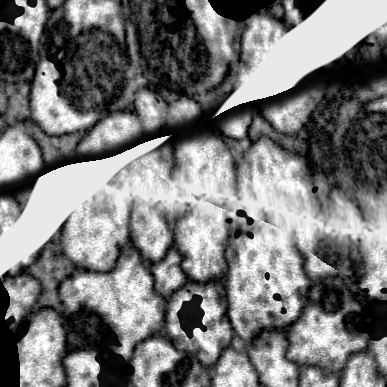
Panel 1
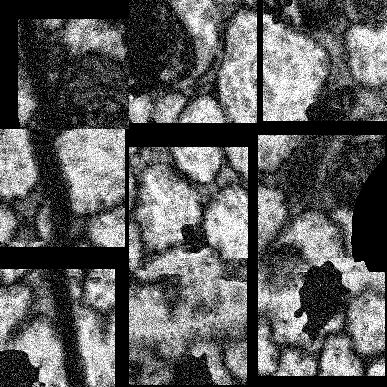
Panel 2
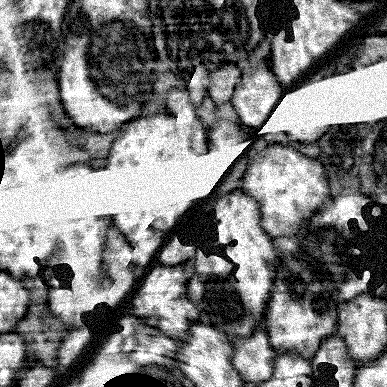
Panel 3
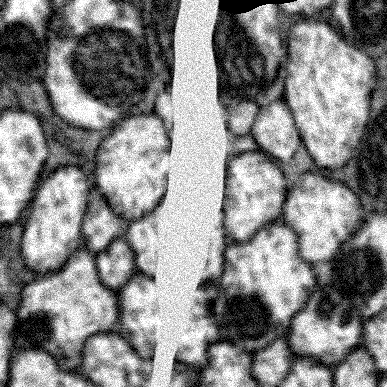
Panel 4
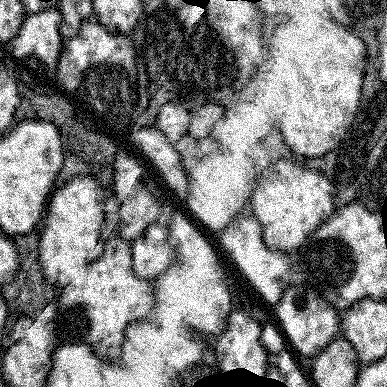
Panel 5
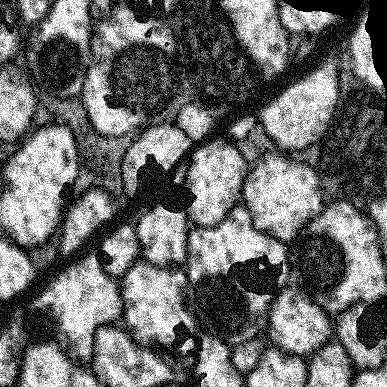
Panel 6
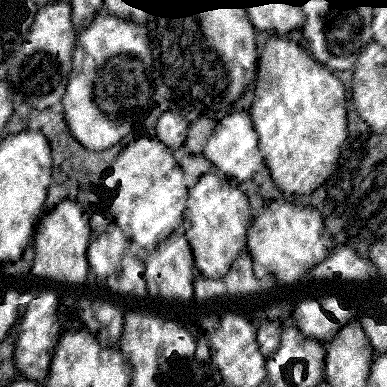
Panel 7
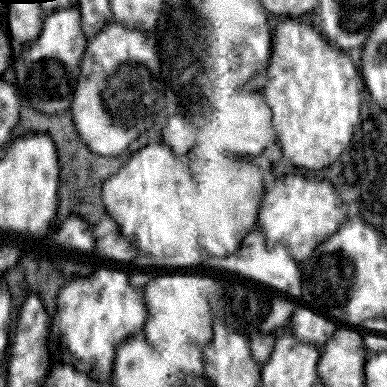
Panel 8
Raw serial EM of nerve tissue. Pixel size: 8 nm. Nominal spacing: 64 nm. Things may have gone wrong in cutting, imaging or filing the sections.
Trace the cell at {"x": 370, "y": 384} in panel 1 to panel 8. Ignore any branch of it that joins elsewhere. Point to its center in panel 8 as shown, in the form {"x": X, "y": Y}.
{"x": 342, "y": 362}

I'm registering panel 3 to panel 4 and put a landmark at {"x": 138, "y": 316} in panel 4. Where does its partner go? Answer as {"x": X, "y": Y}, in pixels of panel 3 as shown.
{"x": 146, "y": 297}

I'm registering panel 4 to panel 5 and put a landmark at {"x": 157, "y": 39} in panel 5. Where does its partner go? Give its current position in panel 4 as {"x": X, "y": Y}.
{"x": 165, "y": 6}

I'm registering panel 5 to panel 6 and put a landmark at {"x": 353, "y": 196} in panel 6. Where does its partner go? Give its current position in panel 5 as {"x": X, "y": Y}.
{"x": 368, "y": 201}

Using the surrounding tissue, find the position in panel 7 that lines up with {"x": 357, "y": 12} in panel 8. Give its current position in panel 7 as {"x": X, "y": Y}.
{"x": 345, "y": 34}

